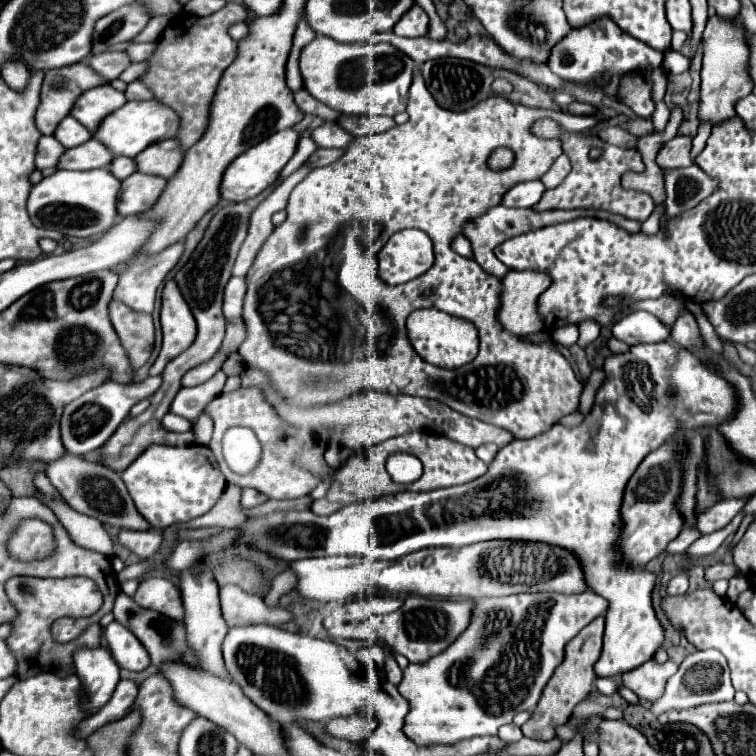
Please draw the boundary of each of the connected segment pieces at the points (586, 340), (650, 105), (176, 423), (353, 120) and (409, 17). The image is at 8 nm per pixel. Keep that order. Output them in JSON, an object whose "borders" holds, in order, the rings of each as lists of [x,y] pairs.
{"borders":[[[[586,320],[578,325],[579,338],[577,344],[583,349],[592,343],[600,334],[600,325],[594,320]]],[[[632,71],[624,75],[624,79],[620,79],[618,93],[618,101],[626,105],[632,113],[636,113],[642,119],[652,117],[656,107],[652,101],[652,85],[638,71]]],[[[166,413],[164,415],[164,419],[162,419],[162,427],[166,429],[166,431],[174,431],[174,433],[184,433],[184,431],[190,431],[190,423],[184,419],[184,417],[180,417],[180,415],[174,415],[174,413]]],[[[340,115],[338,123],[352,137],[366,137],[392,129],[396,123],[392,117],[370,117],[370,115]]],[[[414,5],[414,9],[404,13],[404,17],[394,25],[394,33],[400,37],[424,37],[428,33],[428,25],[430,17],[426,15],[426,11]]]]}

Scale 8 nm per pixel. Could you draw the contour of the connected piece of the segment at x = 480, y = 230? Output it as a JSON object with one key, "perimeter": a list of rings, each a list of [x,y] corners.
{"perimeter":[[[498,205],[494,209],[490,209],[484,217],[468,223],[468,227],[464,229],[464,235],[472,241],[472,249],[474,249],[474,257],[476,257],[476,263],[486,271],[486,273],[492,273],[494,277],[504,277],[504,273],[508,273],[506,265],[500,265],[500,261],[496,259],[494,255],[494,247],[500,245],[502,241],[514,237],[514,235],[522,235],[522,233],[528,233],[532,229],[538,229],[538,227],[546,227],[546,225],[552,225],[552,223],[562,223],[562,221],[570,221],[570,219],[576,219],[576,217],[600,217],[600,219],[606,219],[612,221],[622,227],[629,233],[636,233],[640,231],[642,222],[636,220],[627,219],[621,215],[614,213],[608,213],[604,209],[568,209],[568,211],[534,211],[532,207],[530,209],[508,209],[504,205]]]}

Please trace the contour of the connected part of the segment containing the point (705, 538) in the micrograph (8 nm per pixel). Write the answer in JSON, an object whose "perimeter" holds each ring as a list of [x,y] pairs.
{"perimeter":[[[740,511],[733,520],[723,529],[708,535],[702,535],[688,549],[689,556],[704,556],[714,553],[725,541],[725,539],[737,531],[741,521],[744,518],[744,512]]]}

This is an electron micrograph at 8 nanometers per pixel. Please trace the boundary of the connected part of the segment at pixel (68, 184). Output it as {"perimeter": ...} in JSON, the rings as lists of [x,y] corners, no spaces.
{"perimeter":[[[108,169],[86,171],[62,171],[44,177],[38,185],[32,187],[28,199],[28,215],[36,227],[54,229],[66,237],[92,237],[106,233],[118,219],[118,193],[120,179],[112,177]]]}

